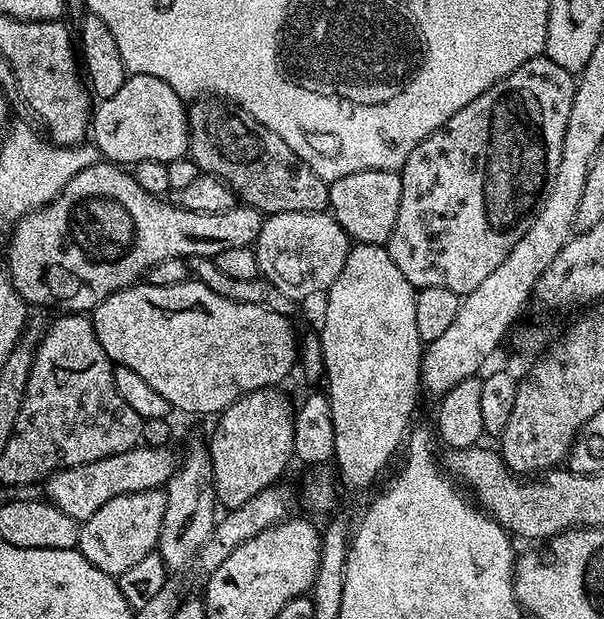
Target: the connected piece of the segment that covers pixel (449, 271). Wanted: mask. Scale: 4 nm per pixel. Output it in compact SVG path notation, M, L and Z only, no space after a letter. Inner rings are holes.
M545 54L537 55L518 69L514 69L514 73L510 73L505 79L498 80L494 86L486 89L486 93L474 97L474 101L462 105L462 109L458 109L458 113L454 113L454 117L450 117L446 125L430 133L430 137L426 137L426 141L419 143L414 153L406 157L404 166L398 172L402 181L402 201L398 201L398 221L390 233L386 246L390 253L390 261L398 265L402 277L406 277L406 281L410 281L412 287L450 289L450 293L463 297L478 289L478 285L482 285L482 280L492 270L498 269L502 261L506 261L510 249L514 249L514 245L518 245L518 240L526 234L526 229L534 225L538 209L542 209L546 197L550 197L550 185L554 185L554 173L558 173L558 161L562 161L562 137L566 137L566 121L570 121L570 105L574 105L575 92L576 79L573 72L562 69L562 65L554 65L554 61L550 61Z

